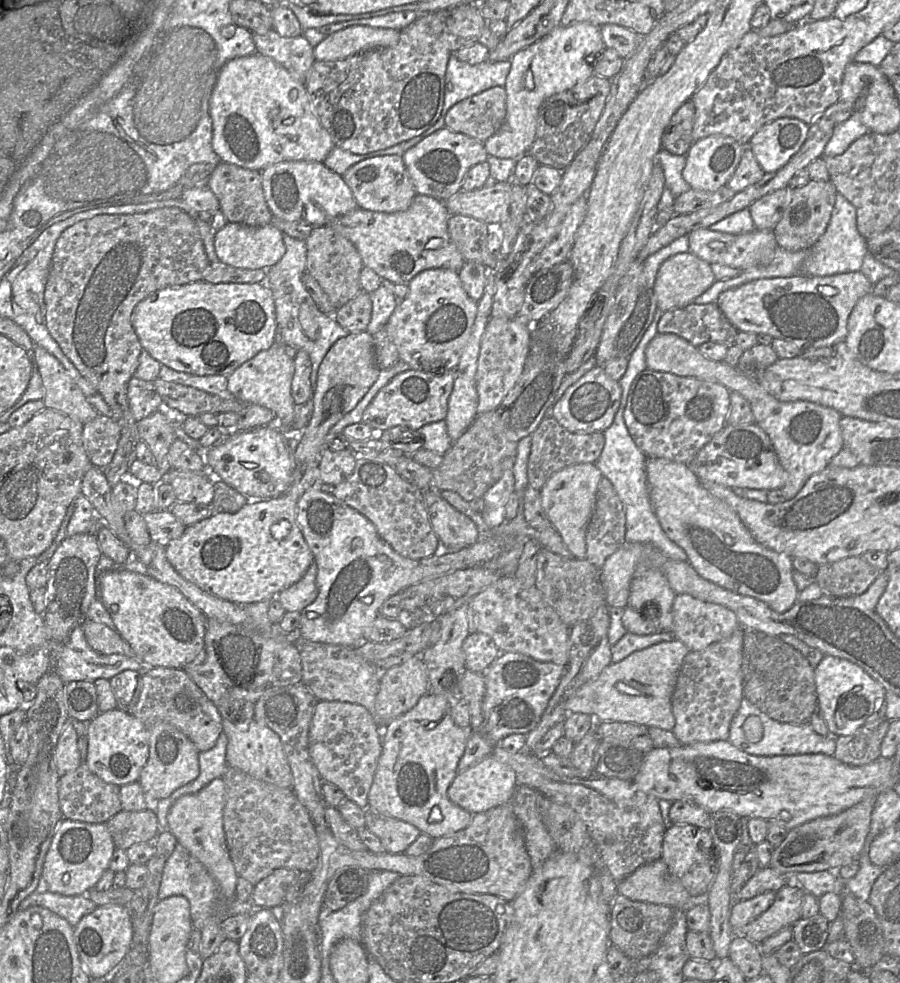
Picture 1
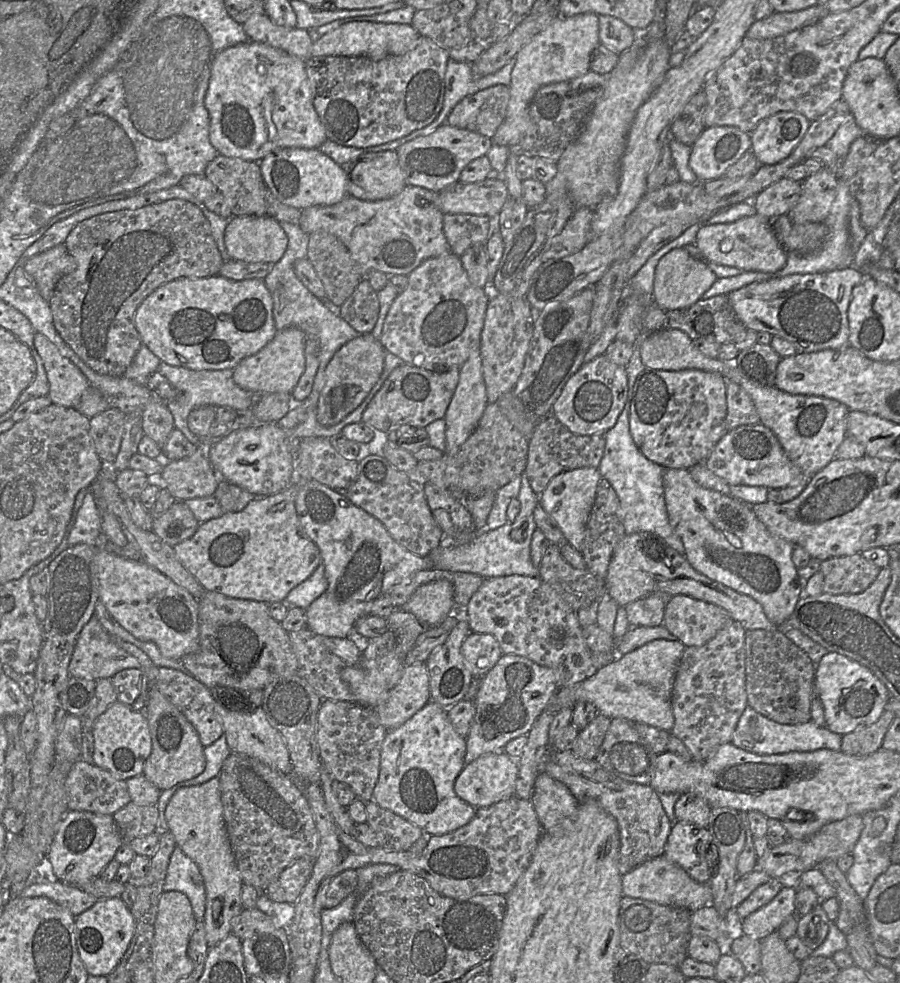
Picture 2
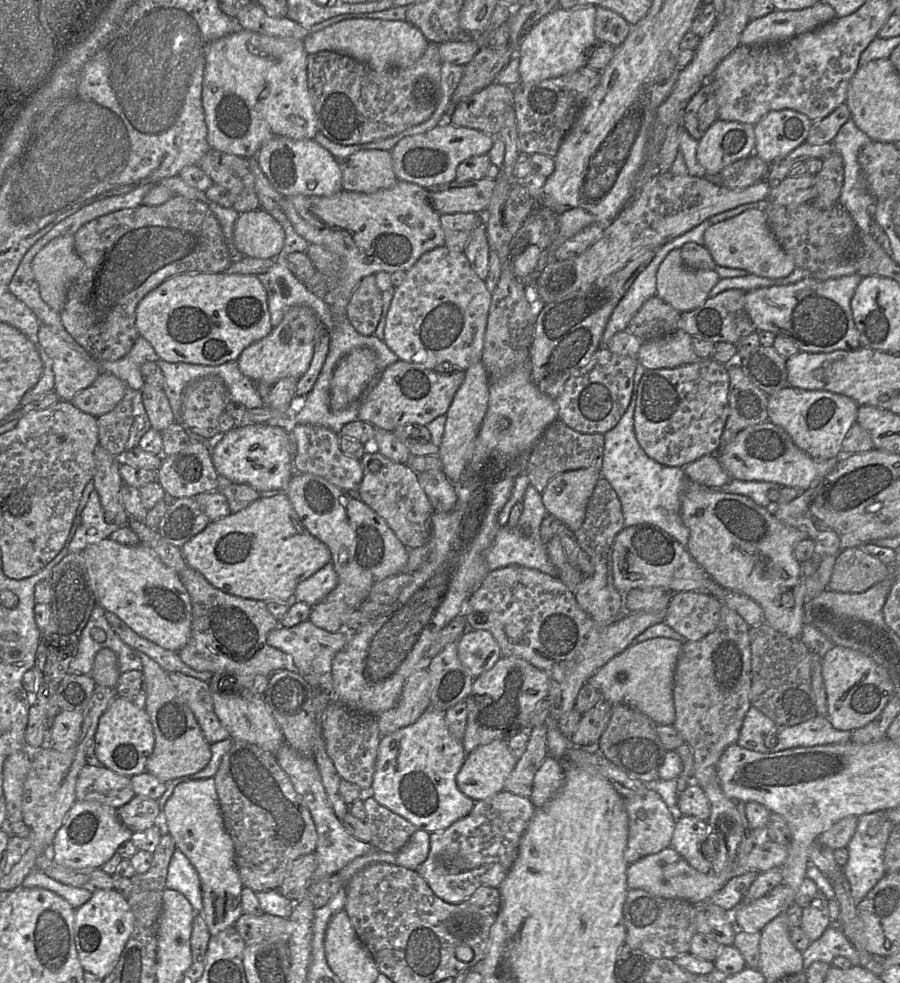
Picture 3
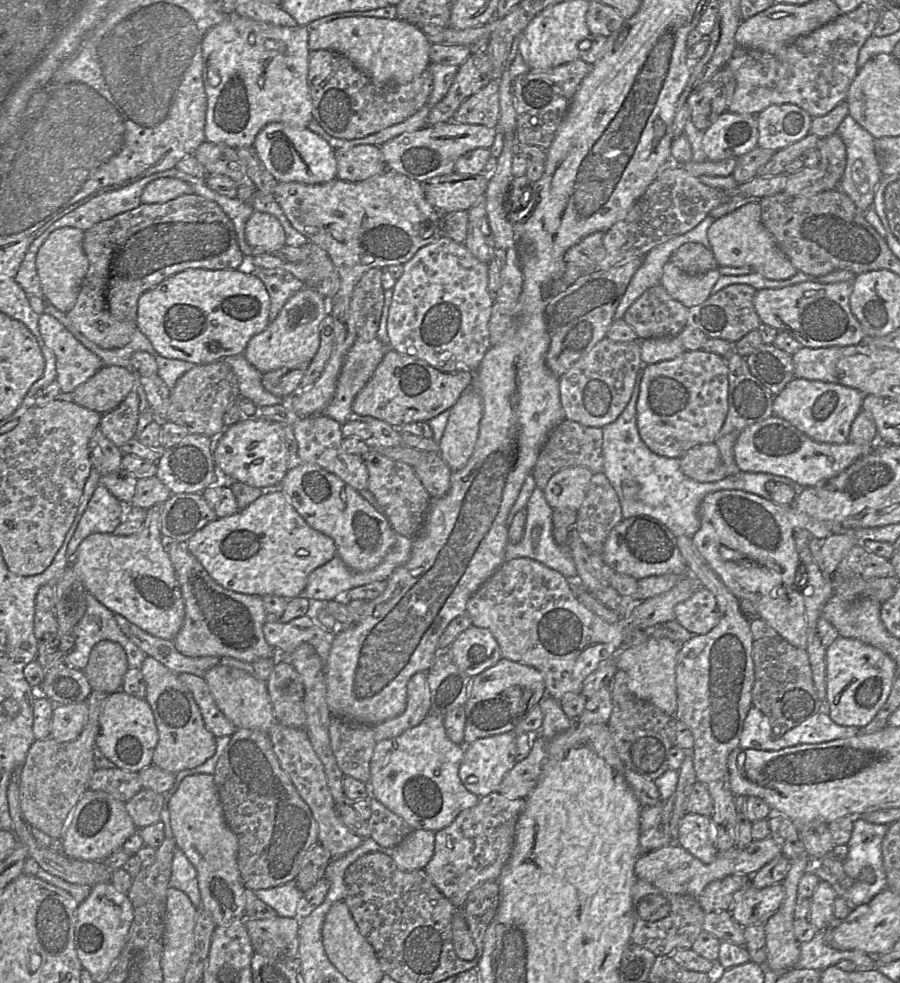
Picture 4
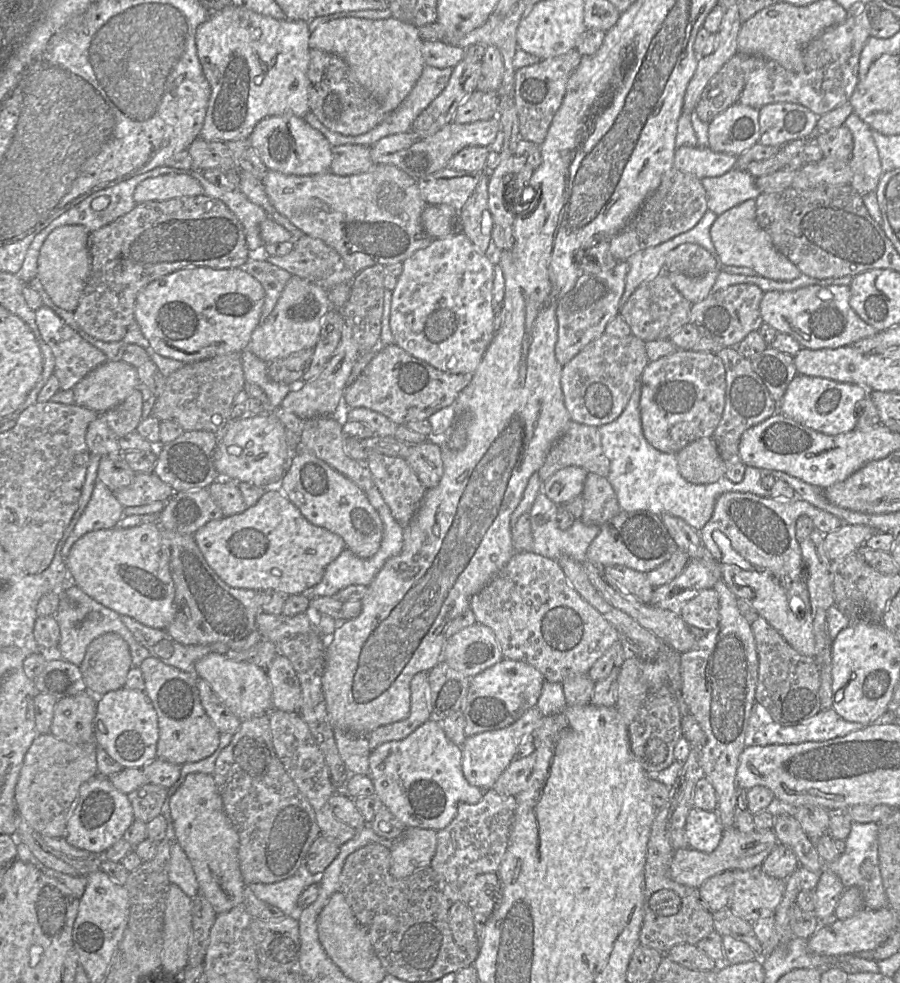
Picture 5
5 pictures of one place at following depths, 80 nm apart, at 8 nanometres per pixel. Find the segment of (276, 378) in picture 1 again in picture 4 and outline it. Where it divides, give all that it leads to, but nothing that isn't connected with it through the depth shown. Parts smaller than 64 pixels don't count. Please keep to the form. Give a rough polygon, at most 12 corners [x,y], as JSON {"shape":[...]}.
{"shape":[[302,288],[249,340],[261,373],[303,362],[319,348],[329,301]]}

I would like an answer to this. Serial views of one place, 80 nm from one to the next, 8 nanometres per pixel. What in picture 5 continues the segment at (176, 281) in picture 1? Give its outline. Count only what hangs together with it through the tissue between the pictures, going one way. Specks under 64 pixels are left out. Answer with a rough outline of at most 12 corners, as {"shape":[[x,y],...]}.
{"shape":[[203,194],[136,204],[90,232],[73,315],[117,342],[150,282],[238,268],[244,227]]}

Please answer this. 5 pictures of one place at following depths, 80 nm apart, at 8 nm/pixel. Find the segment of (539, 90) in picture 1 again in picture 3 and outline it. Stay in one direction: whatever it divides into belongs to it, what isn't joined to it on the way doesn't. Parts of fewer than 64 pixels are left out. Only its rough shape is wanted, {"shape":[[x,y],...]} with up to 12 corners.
{"shape":[[557,6],[517,50],[521,83],[587,64],[596,6]]}

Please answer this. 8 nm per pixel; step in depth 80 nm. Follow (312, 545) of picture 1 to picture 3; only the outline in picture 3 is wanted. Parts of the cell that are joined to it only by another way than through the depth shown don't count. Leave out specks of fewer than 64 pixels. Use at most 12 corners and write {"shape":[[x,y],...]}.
{"shape":[[295,473],[286,494],[337,586],[309,620],[340,632],[409,549],[360,498]]}

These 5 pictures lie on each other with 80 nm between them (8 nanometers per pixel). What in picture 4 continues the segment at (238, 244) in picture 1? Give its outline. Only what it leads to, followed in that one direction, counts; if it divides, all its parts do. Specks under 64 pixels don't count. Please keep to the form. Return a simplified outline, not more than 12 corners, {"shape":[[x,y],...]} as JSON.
{"shape":[[254,211],[245,238],[257,254],[285,245],[283,226]]}

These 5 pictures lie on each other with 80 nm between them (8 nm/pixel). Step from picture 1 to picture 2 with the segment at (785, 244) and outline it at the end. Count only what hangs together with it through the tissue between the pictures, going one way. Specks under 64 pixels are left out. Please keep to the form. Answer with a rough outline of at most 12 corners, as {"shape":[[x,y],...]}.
{"shape":[[827,168],[801,182],[787,213],[795,224],[823,222],[838,191]]}

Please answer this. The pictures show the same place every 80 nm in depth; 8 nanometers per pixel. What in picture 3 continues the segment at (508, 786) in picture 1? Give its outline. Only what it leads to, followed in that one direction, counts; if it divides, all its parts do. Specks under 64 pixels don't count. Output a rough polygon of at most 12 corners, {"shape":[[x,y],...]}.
{"shape":[[508,741],[466,754],[459,790],[475,802],[505,789],[517,759]]}

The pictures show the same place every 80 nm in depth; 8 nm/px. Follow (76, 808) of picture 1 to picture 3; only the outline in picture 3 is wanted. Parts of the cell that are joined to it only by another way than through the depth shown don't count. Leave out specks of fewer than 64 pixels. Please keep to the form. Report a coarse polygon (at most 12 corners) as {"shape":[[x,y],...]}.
{"shape":[[86,764],[77,801],[118,809],[134,796],[131,777]]}

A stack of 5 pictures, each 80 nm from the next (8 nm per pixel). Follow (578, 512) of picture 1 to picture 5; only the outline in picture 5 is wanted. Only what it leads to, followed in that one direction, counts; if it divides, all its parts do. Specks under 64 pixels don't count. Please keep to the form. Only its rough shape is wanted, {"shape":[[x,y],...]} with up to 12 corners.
{"shape":[[563,468],[543,483],[555,504],[581,496],[588,471]]}

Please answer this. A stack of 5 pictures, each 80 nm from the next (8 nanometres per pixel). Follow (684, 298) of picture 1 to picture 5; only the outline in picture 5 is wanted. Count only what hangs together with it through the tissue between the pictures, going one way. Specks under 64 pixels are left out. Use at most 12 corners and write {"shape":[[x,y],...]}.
{"shape":[[719,270],[701,276],[667,272],[691,304],[710,293]]}

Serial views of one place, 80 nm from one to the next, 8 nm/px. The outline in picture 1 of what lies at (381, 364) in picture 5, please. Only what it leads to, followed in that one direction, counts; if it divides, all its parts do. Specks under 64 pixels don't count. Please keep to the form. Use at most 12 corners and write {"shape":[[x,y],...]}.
{"shape":[[456,369],[399,373],[362,422],[379,434],[445,420]]}

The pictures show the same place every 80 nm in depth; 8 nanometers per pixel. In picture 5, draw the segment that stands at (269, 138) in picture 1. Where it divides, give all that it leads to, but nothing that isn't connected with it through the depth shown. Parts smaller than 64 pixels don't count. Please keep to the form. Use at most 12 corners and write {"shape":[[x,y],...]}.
{"shape":[[229,5],[196,31],[199,138],[310,111],[308,22]]}

